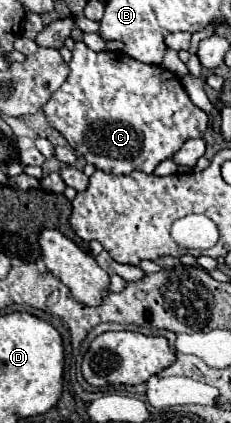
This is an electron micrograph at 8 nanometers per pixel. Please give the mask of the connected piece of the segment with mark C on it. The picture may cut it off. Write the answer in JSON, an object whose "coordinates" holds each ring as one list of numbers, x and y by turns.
{"coordinates":[[82,41,76,43,70,61,70,75,62,87,50,97,42,107,48,123,64,135,70,147,104,173,152,173,158,163,170,159,188,139,202,137,208,129,208,115,198,109,188,93,184,91,180,79,160,65,146,65,126,57,122,51,96,53,88,49]]}

